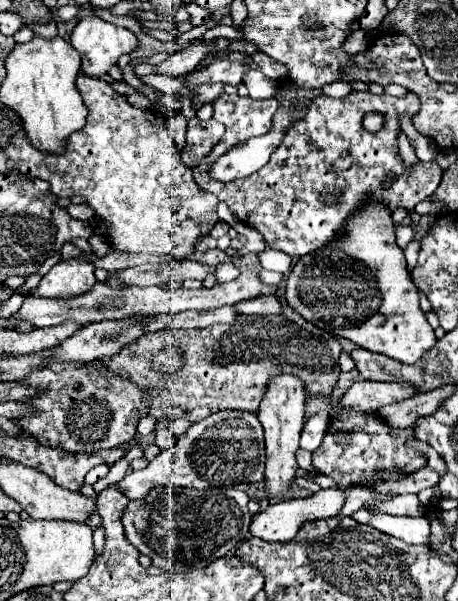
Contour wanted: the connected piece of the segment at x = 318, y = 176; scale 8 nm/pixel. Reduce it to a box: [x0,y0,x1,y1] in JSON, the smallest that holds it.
[196,89,442,259]

